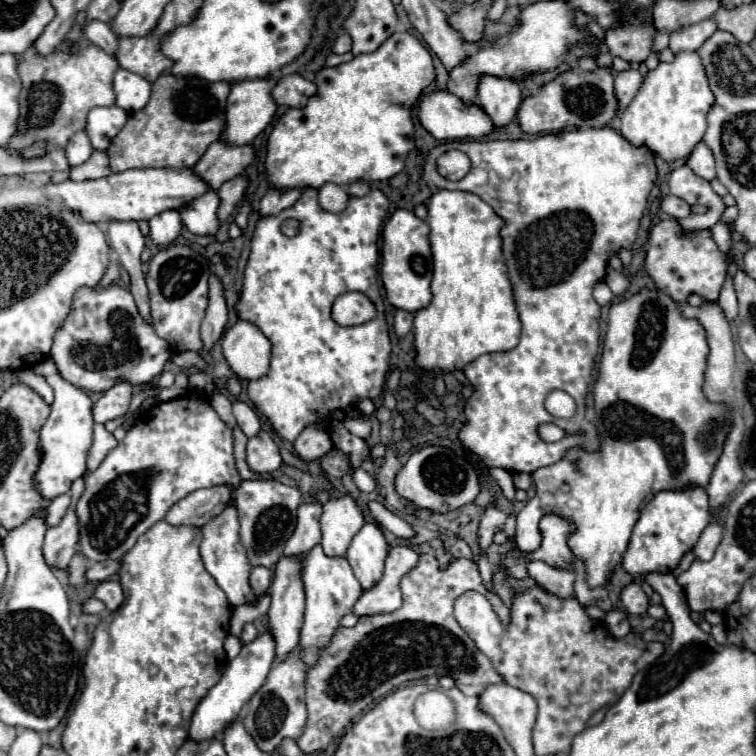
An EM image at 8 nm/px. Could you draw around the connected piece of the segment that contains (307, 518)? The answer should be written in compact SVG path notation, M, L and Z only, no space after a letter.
M308 501L298 507L298 523L290 541L286 541L284 557L300 557L304 561L310 549L320 543L322 537L318 525L320 515L322 515L322 507L316 501Z

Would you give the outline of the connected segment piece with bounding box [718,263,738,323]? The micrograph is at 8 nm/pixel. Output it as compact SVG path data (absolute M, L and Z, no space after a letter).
M730 263L728 265L728 281L726 281L726 285L722 287L722 293L720 293L720 299L718 299L718 305L720 305L720 309L724 311L724 315L726 315L726 319L730 321L730 323L734 323L736 319L738 319L738 303L736 303L736 293L734 293L734 287L732 287L732 281L730 281L730 277L734 275L734 269L736 269L736 265L734 263Z

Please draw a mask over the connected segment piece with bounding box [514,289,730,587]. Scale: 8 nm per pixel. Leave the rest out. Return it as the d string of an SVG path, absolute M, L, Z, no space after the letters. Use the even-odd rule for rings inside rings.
M644 289L638 295L610 307L598 379L592 389L594 407L598 413L596 423L598 429L602 429L598 431L600 449L592 453L578 447L568 449L558 463L532 473L536 497L532 497L516 517L514 539L518 549L534 551L534 547L540 545L538 521L542 515L554 511L558 515L572 517L576 523L576 533L568 539L568 545L574 557L586 565L588 585L600 587L610 581L614 569L622 563L640 511L654 497L654 493L658 493L658 489L680 489L690 481L706 487L730 429L728 407L706 401L702 393L706 357L708 345L702 325L696 319L684 319L678 305L658 289ZM562 483L568 483L570 491L560 491Z

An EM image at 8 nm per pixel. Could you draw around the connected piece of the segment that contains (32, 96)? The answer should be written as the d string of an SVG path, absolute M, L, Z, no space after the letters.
M86 39L78 41L76 55L56 51L50 57L38 57L34 49L22 53L18 63L18 75L22 81L18 97L20 117L18 129L8 147L14 153L22 153L34 143L42 143L46 153L64 149L68 139L86 127L86 115L92 107L110 107L114 103L112 77L118 67L116 57L104 53Z

